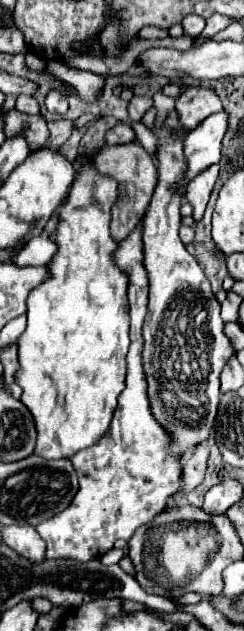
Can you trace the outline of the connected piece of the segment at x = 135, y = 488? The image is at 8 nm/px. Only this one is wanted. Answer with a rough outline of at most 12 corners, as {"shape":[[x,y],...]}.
{"shape":[[142,228],[128,274],[126,388],[84,448],[70,506],[36,526],[46,558],[88,562],[182,490],[142,368],[148,278]]}

